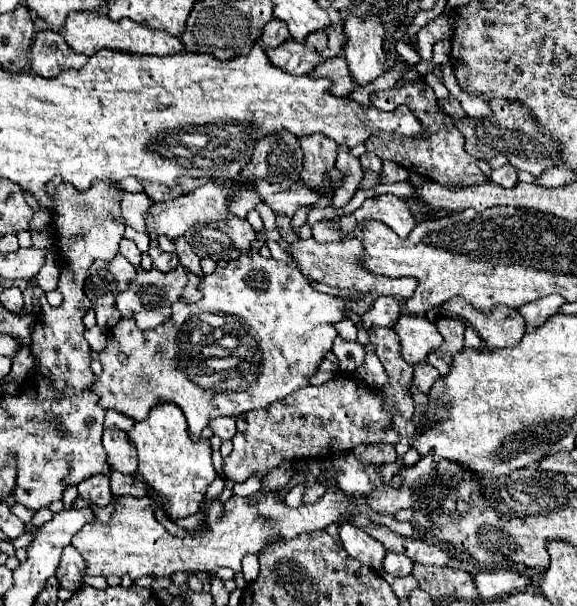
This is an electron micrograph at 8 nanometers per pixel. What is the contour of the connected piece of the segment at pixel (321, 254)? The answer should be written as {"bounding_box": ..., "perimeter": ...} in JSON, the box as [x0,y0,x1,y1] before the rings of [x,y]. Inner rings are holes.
{"bounding_box":[289,235,417,297],"perimeter":[[[343,235],[341,241],[331,241],[331,243],[317,243],[313,237],[309,239],[297,239],[295,243],[289,245],[289,255],[293,257],[293,263],[297,269],[311,281],[327,283],[331,287],[341,287],[341,289],[355,289],[363,293],[373,293],[373,295],[391,295],[391,297],[411,297],[417,281],[413,277],[399,277],[399,279],[389,279],[371,271],[365,271],[361,265],[361,241],[357,241],[351,235]]]}

